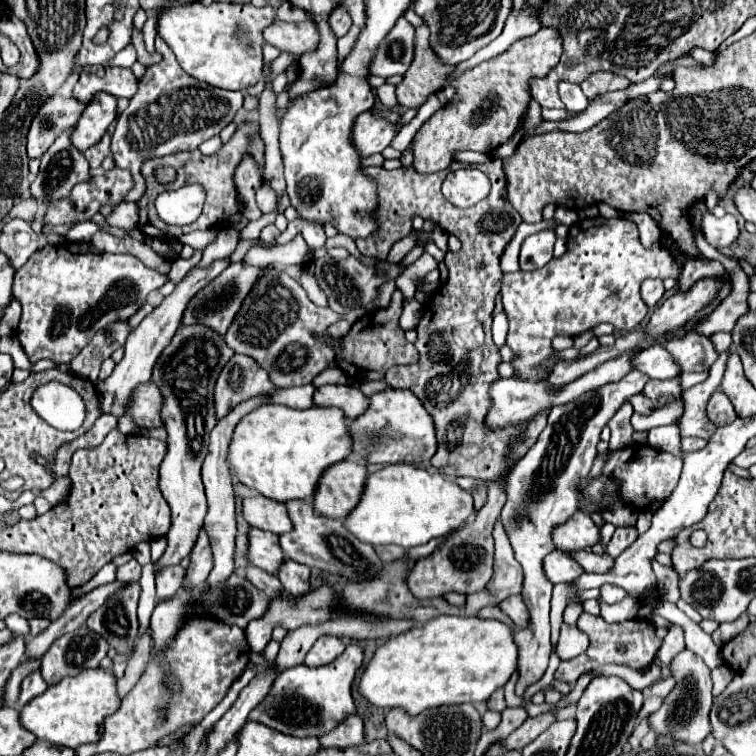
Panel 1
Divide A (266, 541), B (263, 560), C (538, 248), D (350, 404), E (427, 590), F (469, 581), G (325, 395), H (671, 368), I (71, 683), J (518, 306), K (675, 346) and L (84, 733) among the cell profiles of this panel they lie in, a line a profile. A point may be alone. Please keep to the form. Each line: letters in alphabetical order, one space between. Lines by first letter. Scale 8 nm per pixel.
A B
C
D G
E F
H
I L
J
K

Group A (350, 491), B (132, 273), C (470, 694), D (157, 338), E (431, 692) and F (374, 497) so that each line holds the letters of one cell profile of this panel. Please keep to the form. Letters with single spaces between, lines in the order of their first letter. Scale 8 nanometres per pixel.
A
B
C E
D
F

